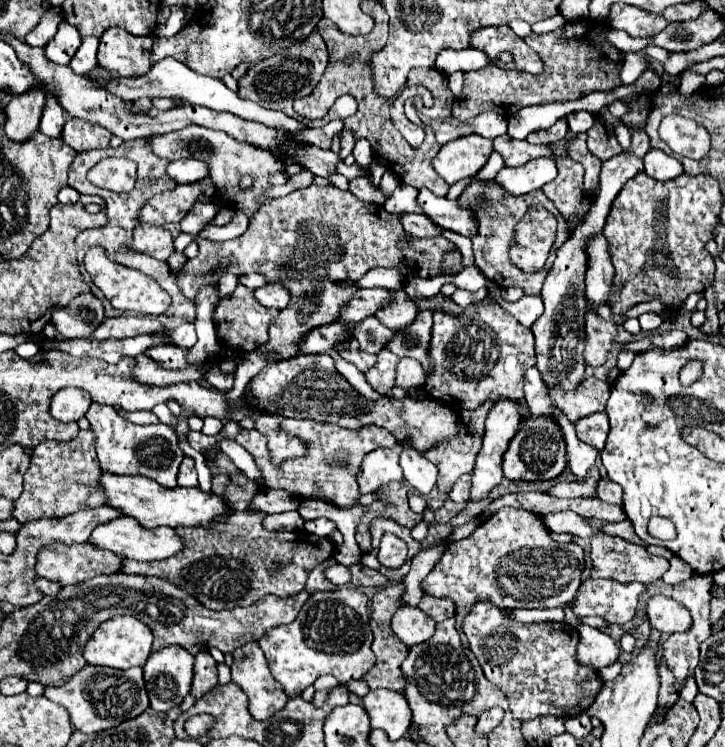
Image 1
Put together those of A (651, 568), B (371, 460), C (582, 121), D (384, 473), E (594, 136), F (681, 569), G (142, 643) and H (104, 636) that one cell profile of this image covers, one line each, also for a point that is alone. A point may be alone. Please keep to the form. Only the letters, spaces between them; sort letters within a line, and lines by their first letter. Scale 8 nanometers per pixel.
A
B D
C
E
F
G H

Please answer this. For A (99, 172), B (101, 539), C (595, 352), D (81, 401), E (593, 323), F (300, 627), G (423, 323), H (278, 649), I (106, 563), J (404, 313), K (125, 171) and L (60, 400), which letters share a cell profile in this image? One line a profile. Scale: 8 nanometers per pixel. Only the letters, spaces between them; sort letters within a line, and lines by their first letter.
A K
B
C E
D L
F H
G
I
J

